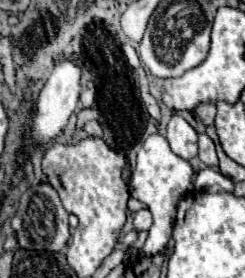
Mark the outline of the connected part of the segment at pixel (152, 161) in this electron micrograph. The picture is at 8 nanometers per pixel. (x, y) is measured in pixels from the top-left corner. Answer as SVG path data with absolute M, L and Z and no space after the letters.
M154 134L143 143L142 150L138 152L138 160L136 160L136 168L132 172L130 178L130 196L140 200L142 204L146 204L154 216L154 224L148 230L148 240L142 248L142 252L146 256L158 254L168 240L172 238L172 228L174 228L174 218L176 218L176 206L180 202L180 198L184 198L188 192L194 190L192 186L192 176L194 170L192 166L182 160L180 156L172 154L166 138Z

